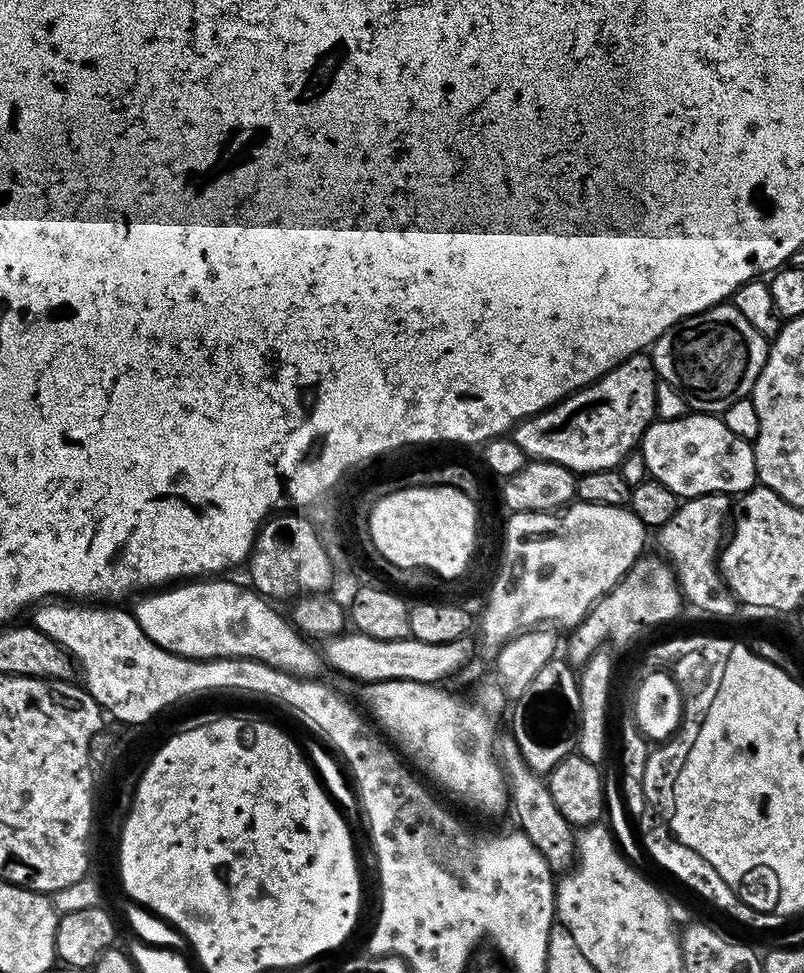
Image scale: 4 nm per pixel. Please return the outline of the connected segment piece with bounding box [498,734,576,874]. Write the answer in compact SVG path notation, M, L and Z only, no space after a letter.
M511 734L501 735L498 740L498 759L508 785L510 812L516 815L515 827L526 834L552 868L553 873L564 874L571 869L576 855L576 842L573 825L562 818L562 810L554 806L554 797L550 795L547 779L527 765L518 742Z

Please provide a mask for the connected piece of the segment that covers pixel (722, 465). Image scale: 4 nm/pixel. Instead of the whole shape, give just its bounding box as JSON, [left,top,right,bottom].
[638,414,757,498]

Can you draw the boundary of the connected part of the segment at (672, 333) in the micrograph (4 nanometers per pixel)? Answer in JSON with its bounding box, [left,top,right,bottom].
[651,302,769,406]

